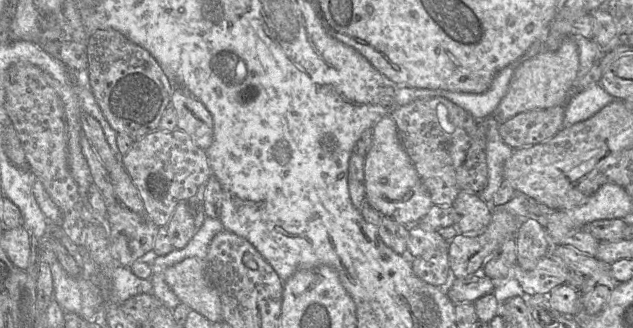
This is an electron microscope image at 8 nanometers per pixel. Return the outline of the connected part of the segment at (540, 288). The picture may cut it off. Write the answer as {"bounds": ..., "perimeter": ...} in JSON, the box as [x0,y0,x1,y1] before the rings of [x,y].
{"bounds":[511,255,568,296],"perimeter":[[[547,255],[532,270],[524,270],[516,264],[511,275],[528,295],[548,296],[554,288],[566,283],[568,273],[565,265]]]}

